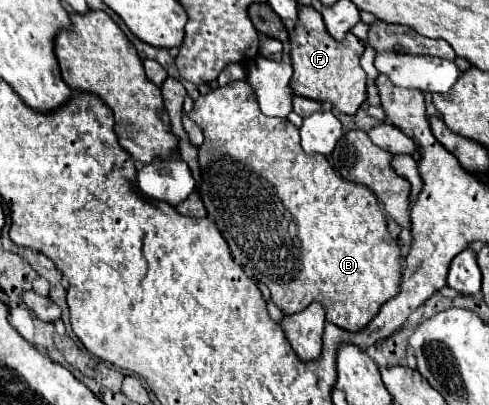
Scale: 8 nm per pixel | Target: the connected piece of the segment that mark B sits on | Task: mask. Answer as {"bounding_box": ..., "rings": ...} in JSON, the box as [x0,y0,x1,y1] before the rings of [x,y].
{"bounding_box":[189,81,401,331],"rings":[[[233,81],[233,83],[225,85],[225,87],[211,89],[207,95],[201,95],[195,101],[189,117],[203,129],[203,135],[205,135],[205,141],[199,147],[199,165],[201,165],[201,179],[203,179],[201,187],[199,187],[199,193],[201,193],[201,199],[205,203],[209,219],[215,221],[215,225],[221,231],[223,239],[229,243],[233,259],[245,269],[245,273],[253,281],[265,283],[269,287],[271,301],[283,313],[303,311],[309,303],[317,301],[325,309],[325,319],[331,321],[333,325],[337,325],[341,329],[347,329],[347,331],[363,329],[377,315],[381,305],[399,293],[399,283],[401,283],[401,265],[399,265],[401,253],[399,253],[399,245],[387,231],[387,221],[385,221],[385,215],[383,215],[383,211],[381,211],[381,207],[377,203],[377,197],[367,187],[351,183],[351,181],[345,181],[343,177],[339,177],[331,169],[331,165],[327,163],[325,155],[307,155],[299,145],[299,129],[287,119],[263,115],[259,111],[259,105],[257,105],[255,91],[251,91],[251,85],[247,81]]]}

